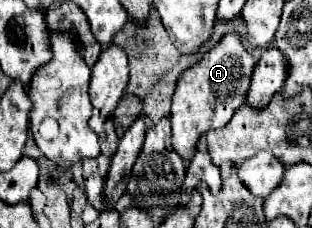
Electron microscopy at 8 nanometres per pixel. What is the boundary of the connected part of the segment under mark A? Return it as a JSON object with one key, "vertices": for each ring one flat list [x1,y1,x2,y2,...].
{"vertices":[[230,32,196,66,192,66,180,76,172,98,170,114,174,152,178,152,184,160,190,160,190,156,194,156,196,152,202,134,214,128,224,128,230,122,234,112,246,100,254,64,256,60,246,52,240,36,236,32]]}

